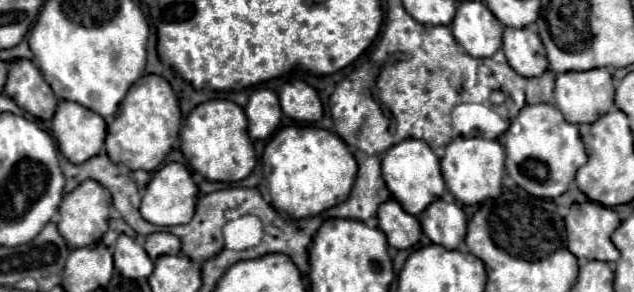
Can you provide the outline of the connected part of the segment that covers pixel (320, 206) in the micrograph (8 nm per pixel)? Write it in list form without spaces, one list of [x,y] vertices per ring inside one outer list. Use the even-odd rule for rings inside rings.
[[[310,125],[282,127],[268,141],[262,155],[262,167],[264,171],[270,171],[266,181],[272,207],[292,219],[314,217],[346,201],[346,197],[350,197],[358,169],[354,155],[336,133]]]

